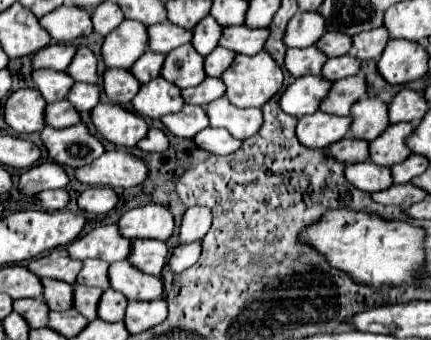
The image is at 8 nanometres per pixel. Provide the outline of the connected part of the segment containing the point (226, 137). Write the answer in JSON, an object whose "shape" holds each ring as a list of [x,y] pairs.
{"shape":[[[212,126],[204,128],[202,132],[198,132],[198,134],[194,136],[194,142],[196,142],[202,150],[206,150],[206,152],[210,152],[210,154],[232,154],[232,152],[236,152],[238,148],[242,148],[242,140],[230,138],[230,134],[228,134],[226,130],[222,130],[222,128],[212,128]]]}

